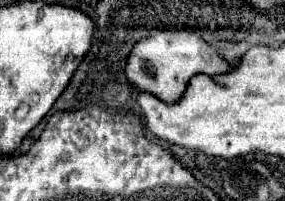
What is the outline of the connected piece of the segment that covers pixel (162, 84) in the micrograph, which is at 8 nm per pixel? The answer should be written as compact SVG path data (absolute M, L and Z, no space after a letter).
M161 30L149 38L139 40L131 54L127 56L125 76L131 86L141 92L151 92L163 102L175 102L185 86L189 84L193 74L209 74L217 76L229 70L229 62L219 56L219 52L209 46L199 34L189 30Z

